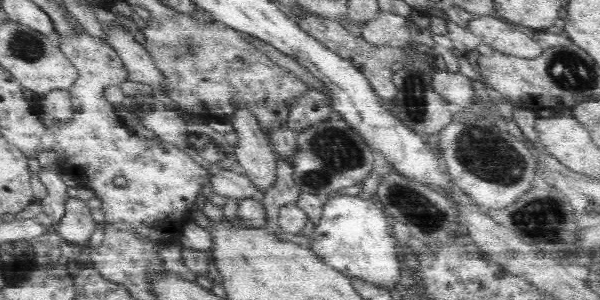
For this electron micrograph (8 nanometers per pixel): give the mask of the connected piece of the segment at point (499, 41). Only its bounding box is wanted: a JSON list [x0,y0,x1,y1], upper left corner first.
[467,16,544,58]

